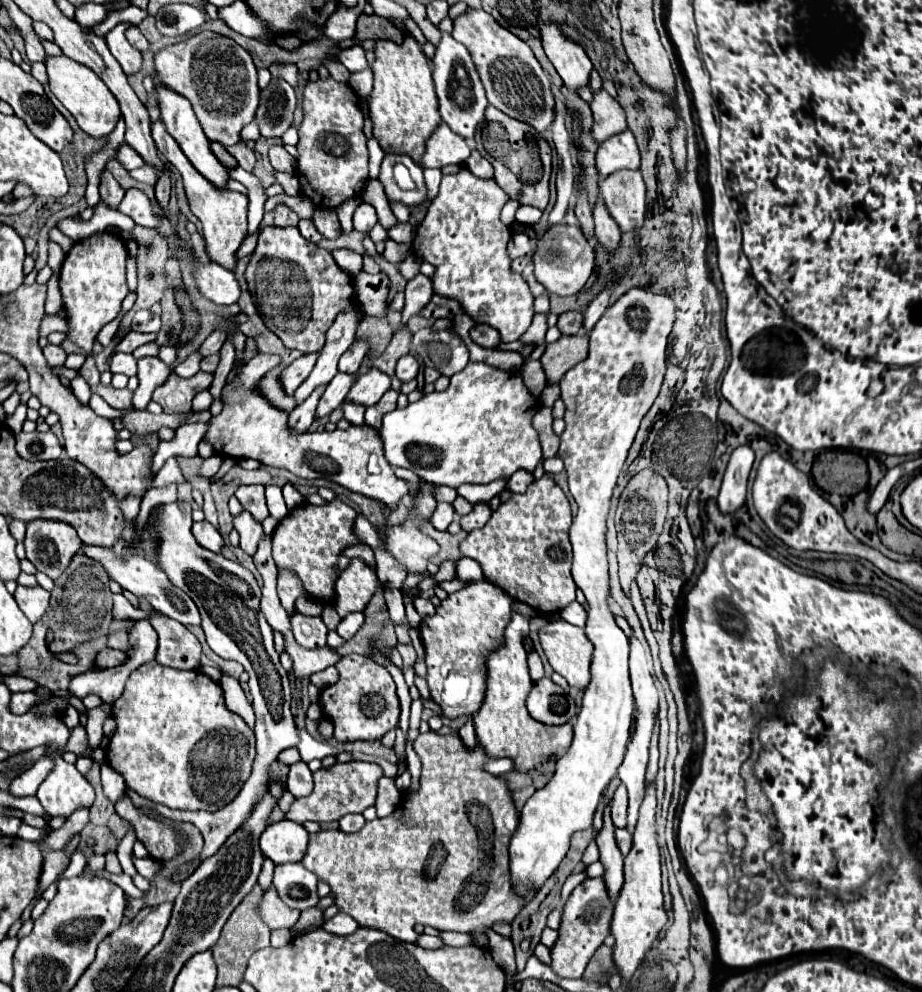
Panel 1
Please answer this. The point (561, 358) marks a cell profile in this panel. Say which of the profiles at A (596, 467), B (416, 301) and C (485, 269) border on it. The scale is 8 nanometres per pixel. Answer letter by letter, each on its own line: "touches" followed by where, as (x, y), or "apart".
A: touches (578, 362)
B: apart
C: apart

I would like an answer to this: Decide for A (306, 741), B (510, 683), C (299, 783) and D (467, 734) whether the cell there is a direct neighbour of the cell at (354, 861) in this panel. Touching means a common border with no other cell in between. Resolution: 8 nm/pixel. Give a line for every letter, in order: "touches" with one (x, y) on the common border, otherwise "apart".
A: apart
B: touches (483, 751)
C: apart
D: touches (464, 744)

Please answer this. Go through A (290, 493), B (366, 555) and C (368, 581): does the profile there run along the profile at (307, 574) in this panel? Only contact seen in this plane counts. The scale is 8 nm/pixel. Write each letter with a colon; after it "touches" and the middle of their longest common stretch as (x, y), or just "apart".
A: touches (297, 505)
B: touches (349, 546)
C: touches (334, 590)

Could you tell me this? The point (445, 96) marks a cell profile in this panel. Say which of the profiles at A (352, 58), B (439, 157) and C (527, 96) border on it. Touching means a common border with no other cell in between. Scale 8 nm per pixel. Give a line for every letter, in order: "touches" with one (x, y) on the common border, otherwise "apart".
A: apart
B: touches (455, 132)
C: touches (474, 63)

